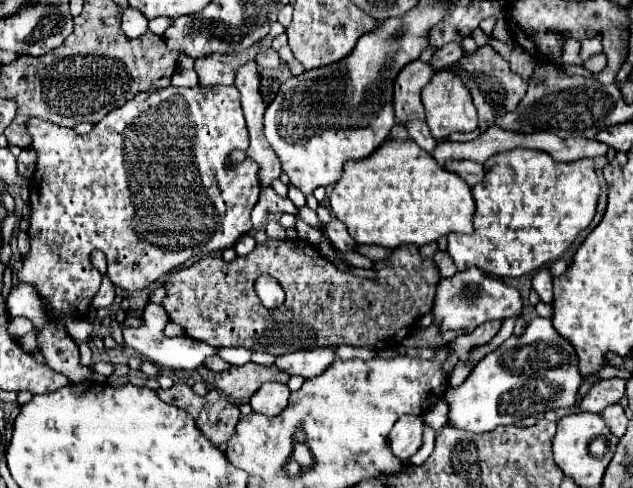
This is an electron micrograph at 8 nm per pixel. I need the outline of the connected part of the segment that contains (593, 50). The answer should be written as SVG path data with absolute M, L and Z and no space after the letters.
M595 36L591 40L583 40L581 42L581 58L589 58L589 56L599 54L599 52L603 52L603 48L601 48L601 36Z

